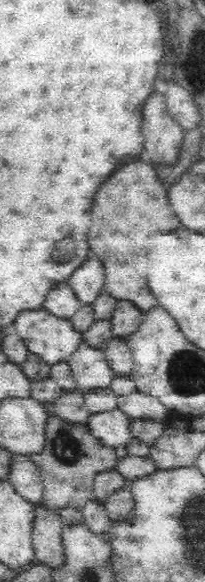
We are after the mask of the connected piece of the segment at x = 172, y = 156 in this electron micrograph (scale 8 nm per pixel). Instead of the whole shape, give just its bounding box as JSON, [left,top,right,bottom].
[143,93,185,166]

